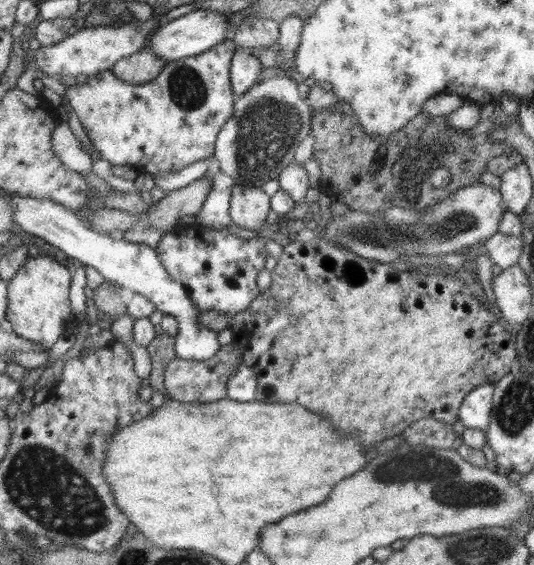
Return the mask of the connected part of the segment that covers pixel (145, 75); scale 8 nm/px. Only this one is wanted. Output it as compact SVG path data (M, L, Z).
M145 47L117 61L112 72L125 83L144 84L157 77L165 66L166 61Z

